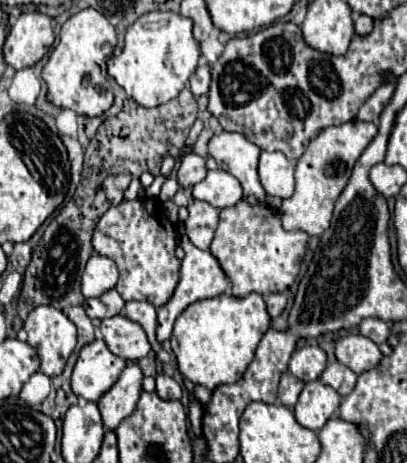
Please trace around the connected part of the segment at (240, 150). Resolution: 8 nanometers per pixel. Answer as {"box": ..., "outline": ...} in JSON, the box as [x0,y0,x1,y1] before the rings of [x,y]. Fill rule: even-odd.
{"box":[209,131,267,203],"outline":[[[221,131],[209,139],[209,155],[221,169],[239,179],[247,203],[263,203],[267,199],[257,175],[261,149],[253,145],[243,133]]]}

